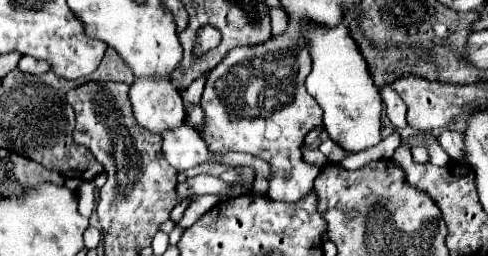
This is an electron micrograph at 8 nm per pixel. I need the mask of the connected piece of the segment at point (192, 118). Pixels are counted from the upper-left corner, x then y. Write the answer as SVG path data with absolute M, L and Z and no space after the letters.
M185 105L185 107L187 107L187 125L191 125L193 129L201 129L203 127L201 107L193 107L193 105Z

